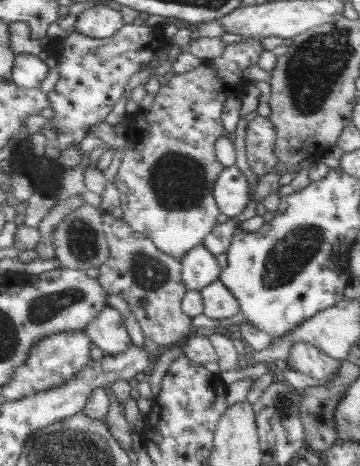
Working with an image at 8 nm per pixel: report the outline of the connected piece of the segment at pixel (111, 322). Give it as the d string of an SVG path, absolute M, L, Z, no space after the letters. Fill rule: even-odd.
M110 305L102 309L101 314L85 328L85 331L104 355L126 352L132 345L122 312Z

